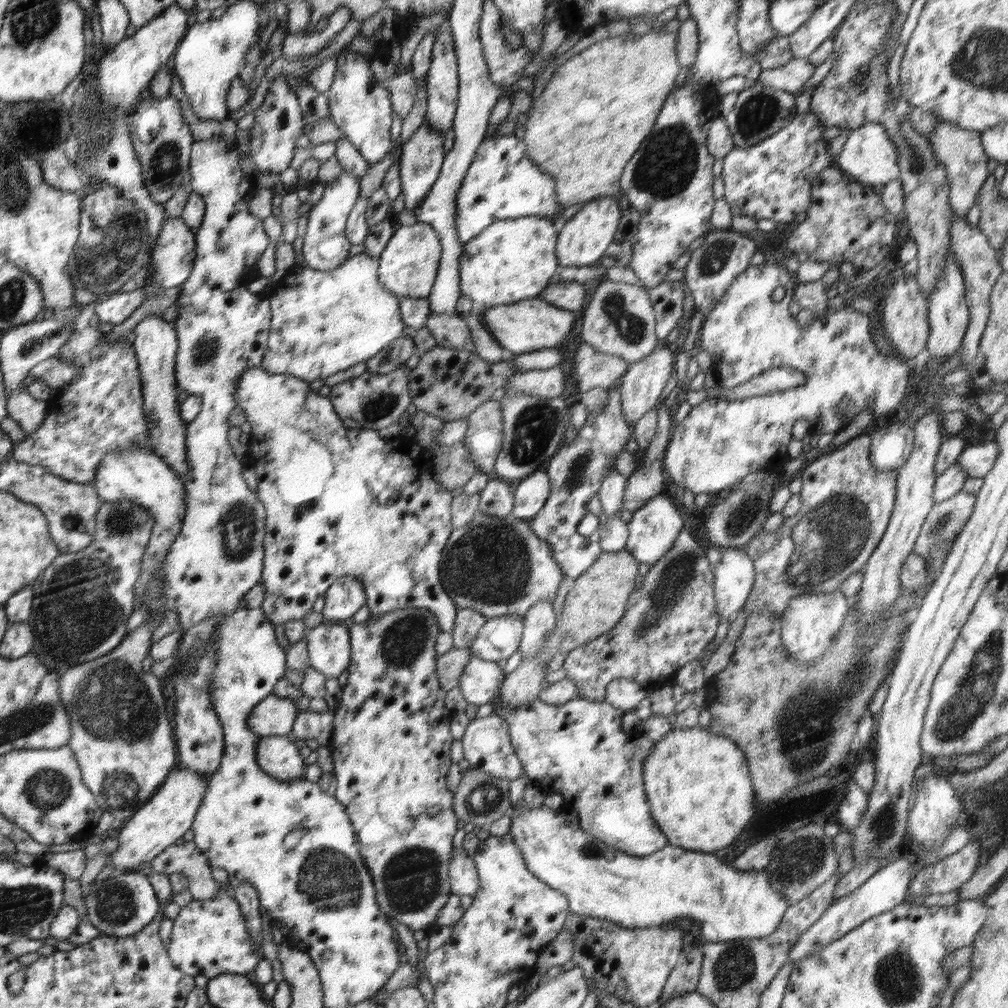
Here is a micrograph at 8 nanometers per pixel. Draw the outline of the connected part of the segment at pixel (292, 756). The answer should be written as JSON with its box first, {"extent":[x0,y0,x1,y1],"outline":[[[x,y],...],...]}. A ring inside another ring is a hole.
{"extent":[256,735,306,780],"outline":[[[290,735],[261,737],[256,749],[260,770],[278,780],[304,779],[306,764]]]}

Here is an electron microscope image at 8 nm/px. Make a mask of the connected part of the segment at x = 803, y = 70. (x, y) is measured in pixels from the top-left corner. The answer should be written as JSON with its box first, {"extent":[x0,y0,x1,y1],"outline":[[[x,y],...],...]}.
{"extent":[757,58,816,93],"outline":[[[793,58],[784,66],[762,70],[757,82],[786,92],[799,93],[806,89],[815,70],[816,67],[808,59]]]}

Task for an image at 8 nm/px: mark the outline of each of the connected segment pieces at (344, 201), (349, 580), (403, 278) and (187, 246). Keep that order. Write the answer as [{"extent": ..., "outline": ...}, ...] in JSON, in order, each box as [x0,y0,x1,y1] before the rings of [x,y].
[{"extent":[302,172,360,270],"outline":[[[343,172],[336,180],[325,184],[320,201],[310,210],[306,232],[303,236],[302,255],[304,265],[316,270],[334,270],[344,264],[351,249],[351,242],[346,238],[345,224],[360,194],[360,179]]]},{"extent":[321,576,365,622],"outline":[[[341,576],[325,592],[325,605],[321,612],[323,622],[341,622],[350,619],[365,605],[365,584],[353,576]]]},{"extent":[378,224,442,298],"outline":[[[430,224],[400,226],[390,237],[378,258],[378,277],[383,288],[398,298],[427,297],[434,287],[441,261],[442,245],[438,233]]]},{"extent":[151,217,197,291],"outline":[[[168,217],[164,220],[162,231],[151,252],[154,283],[162,291],[187,282],[192,274],[197,247],[195,230],[182,218]]]}]

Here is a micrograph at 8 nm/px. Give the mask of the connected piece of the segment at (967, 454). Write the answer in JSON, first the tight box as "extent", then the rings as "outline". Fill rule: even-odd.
{"extent":[957,440,999,478],"outline":[[[996,440],[970,445],[957,458],[958,463],[970,478],[983,478],[994,466],[999,448]]]}

